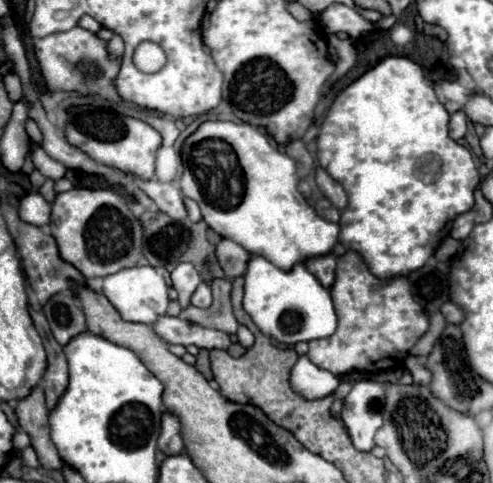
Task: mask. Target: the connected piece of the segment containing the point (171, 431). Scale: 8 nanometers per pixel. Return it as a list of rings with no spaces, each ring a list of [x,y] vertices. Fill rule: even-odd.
[[[171,412],[161,416],[161,434],[157,446],[163,454],[179,454],[183,452],[183,438],[181,438],[181,422]]]

